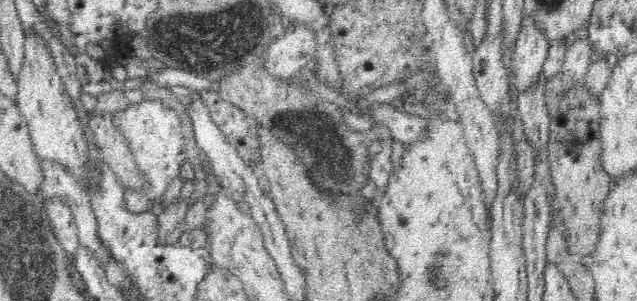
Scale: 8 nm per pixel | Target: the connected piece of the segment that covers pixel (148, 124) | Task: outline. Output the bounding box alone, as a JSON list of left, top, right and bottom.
[113,98,188,213]

